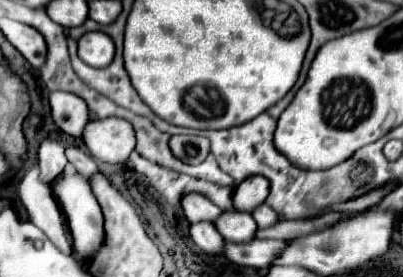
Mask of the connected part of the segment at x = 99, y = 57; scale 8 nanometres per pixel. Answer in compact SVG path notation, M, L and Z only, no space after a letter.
M100 31L84 33L78 41L78 57L92 67L106 67L114 57L112 39Z

